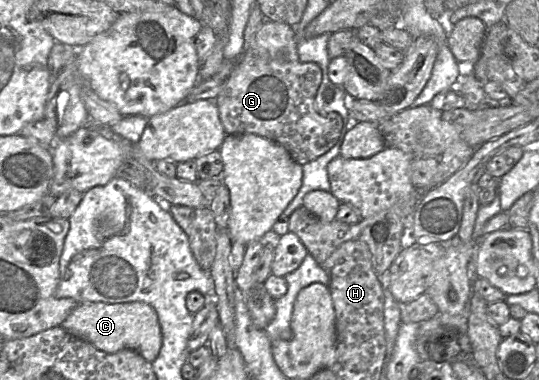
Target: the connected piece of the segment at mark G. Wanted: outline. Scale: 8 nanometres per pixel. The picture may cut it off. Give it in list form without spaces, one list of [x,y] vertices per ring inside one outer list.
[[[265,20],[214,101],[226,135],[252,133],[264,137],[283,146],[297,163],[304,165],[336,144],[343,120],[336,112],[321,116],[315,110],[322,70],[314,62],[301,62],[297,47],[293,26]]]

